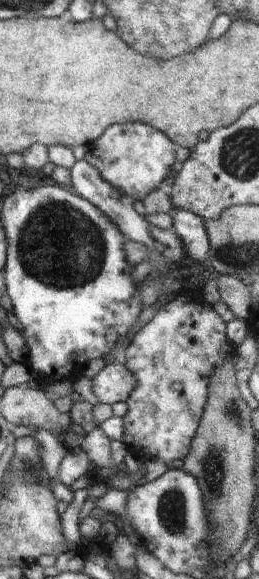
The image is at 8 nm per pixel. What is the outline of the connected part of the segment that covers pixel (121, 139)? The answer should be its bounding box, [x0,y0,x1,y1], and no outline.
[84,122,175,199]

